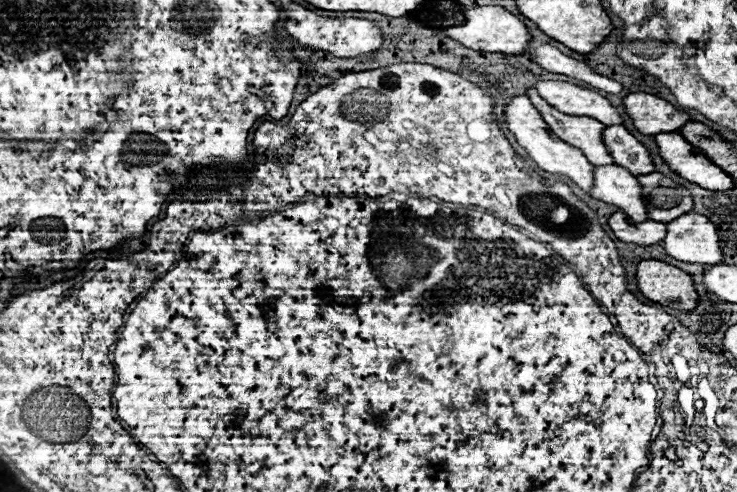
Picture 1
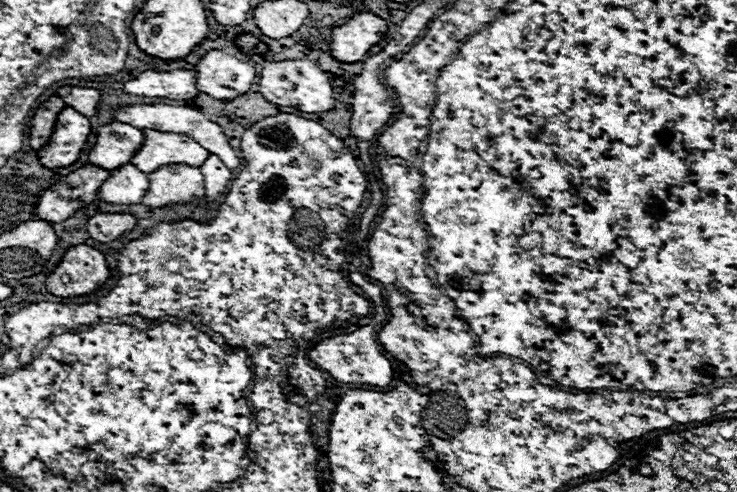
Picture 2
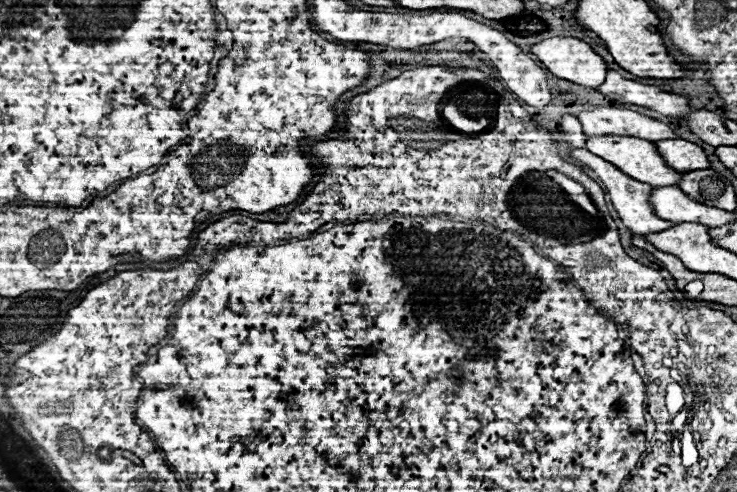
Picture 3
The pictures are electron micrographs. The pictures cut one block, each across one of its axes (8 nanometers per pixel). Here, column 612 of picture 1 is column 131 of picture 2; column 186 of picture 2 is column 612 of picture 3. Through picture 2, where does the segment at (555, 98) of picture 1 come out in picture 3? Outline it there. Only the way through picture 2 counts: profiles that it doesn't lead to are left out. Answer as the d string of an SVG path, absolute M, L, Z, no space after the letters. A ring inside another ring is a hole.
M602 106L588 112L580 112L578 120L582 122L586 136L636 136L650 142L666 140L666 138L678 138L674 130L650 116L638 114L628 108L616 108L616 106Z

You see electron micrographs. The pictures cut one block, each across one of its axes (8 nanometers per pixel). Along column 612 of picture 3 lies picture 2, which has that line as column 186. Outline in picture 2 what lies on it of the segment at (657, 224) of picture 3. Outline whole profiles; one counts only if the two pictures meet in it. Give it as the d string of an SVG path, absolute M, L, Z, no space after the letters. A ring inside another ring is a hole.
M164 166L164 170L152 172L148 178L152 178L148 194L144 196L144 206L150 208L164 208L168 204L194 204L204 198L204 178L200 168L192 166Z

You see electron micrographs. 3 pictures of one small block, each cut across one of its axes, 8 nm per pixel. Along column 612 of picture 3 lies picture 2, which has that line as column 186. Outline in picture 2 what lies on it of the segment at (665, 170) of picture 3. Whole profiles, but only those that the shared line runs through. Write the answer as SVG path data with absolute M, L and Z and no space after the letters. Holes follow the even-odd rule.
M144 130L144 134L144 146L140 146L132 158L132 164L146 174L170 164L188 164L200 168L210 156L210 152L190 136L156 130Z

